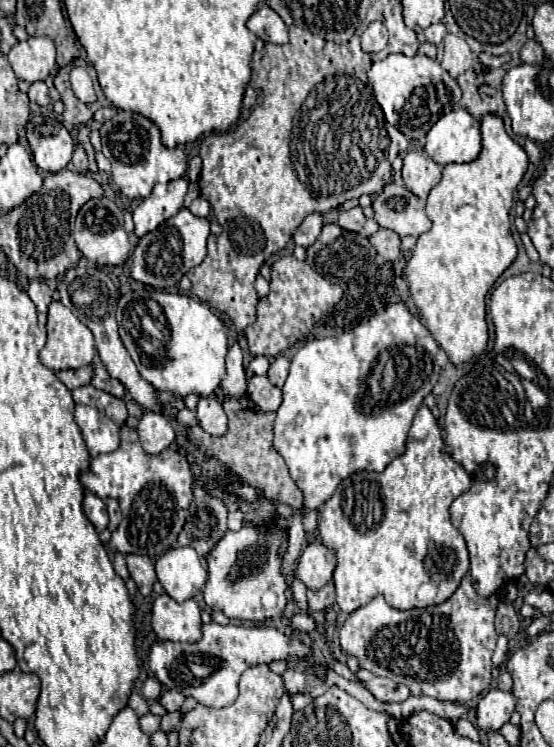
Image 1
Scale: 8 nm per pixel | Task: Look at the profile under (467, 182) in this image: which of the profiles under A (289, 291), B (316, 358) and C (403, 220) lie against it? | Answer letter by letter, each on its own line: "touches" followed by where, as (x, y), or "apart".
A: apart
B: touches (428, 330)
C: touches (427, 217)

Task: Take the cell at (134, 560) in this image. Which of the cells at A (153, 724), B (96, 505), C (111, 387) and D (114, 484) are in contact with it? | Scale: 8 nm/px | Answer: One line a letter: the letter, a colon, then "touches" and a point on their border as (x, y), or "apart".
A: apart
B: apart
C: apart
D: touches (142, 554)

